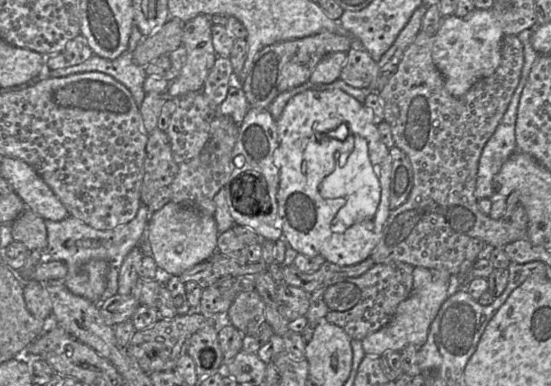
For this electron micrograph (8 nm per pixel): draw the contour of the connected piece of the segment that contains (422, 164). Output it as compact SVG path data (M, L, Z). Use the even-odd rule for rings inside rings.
M420 30L404 52L395 73L378 92L383 103L384 120L391 128L395 146L404 151L411 162L413 188L407 200L391 210L379 242L369 258L374 264L400 261L413 267L446 270L457 277L470 239L482 239L487 248L503 248L526 235L526 229L516 227L510 219L495 220L482 213L474 194L481 152L503 117L519 83L524 64L524 49L516 35L505 35L502 40L501 62L496 71L475 82L464 95L454 97L447 91L444 78L433 62L433 42L434 36Z

